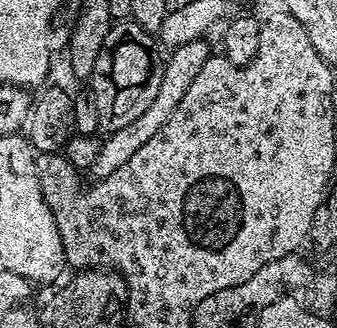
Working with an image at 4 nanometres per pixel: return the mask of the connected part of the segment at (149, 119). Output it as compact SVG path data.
M198 40L190 41L189 44L184 44L175 47L170 53L166 61L162 83L158 89L158 93L154 98L154 102L150 103L140 118L135 118L132 123L112 133L109 133L100 143L98 157L94 160L91 168L91 175L95 179L102 179L110 175L111 172L116 172L118 168L126 164L131 156L134 156L138 149L146 144L155 132L162 128L163 124L169 120L174 114L174 109L178 108L178 104L182 102L182 97L186 96L186 91L193 84L195 76L202 70L203 64L211 57L212 50L209 50L207 41Z

